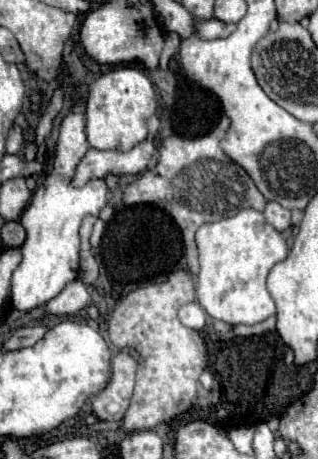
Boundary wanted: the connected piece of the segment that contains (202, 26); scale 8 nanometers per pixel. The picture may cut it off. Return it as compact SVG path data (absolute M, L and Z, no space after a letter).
M195 19L195 35L201 39L221 39L229 37L235 31L235 25L217 21L217 19Z

